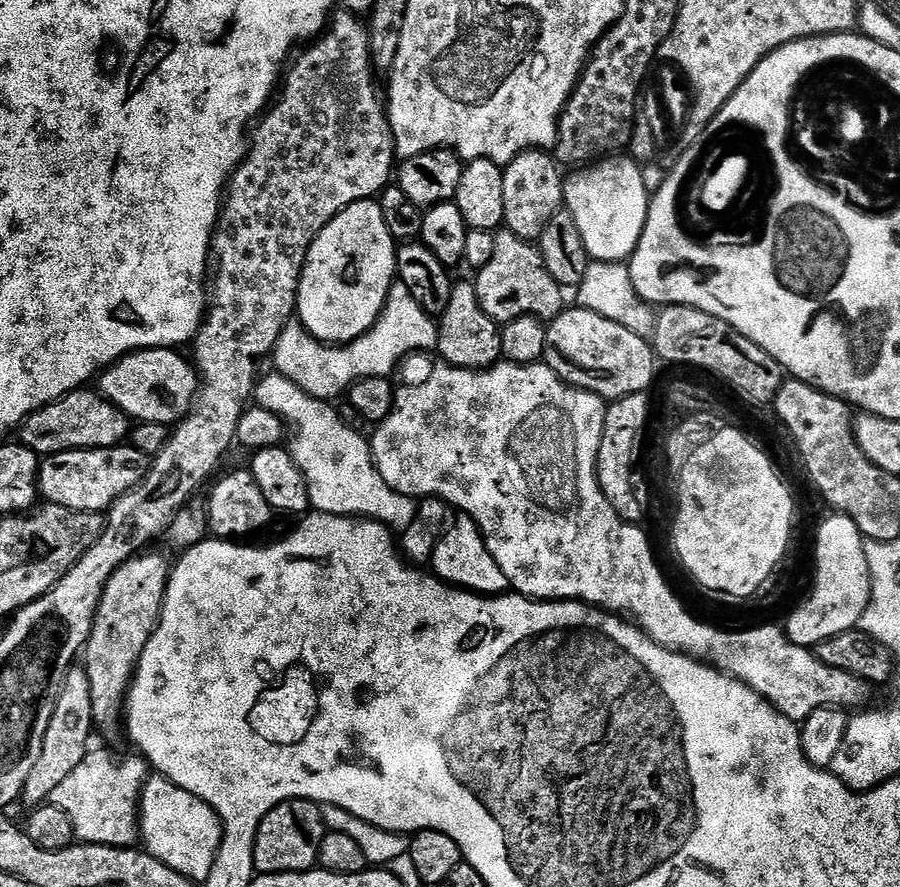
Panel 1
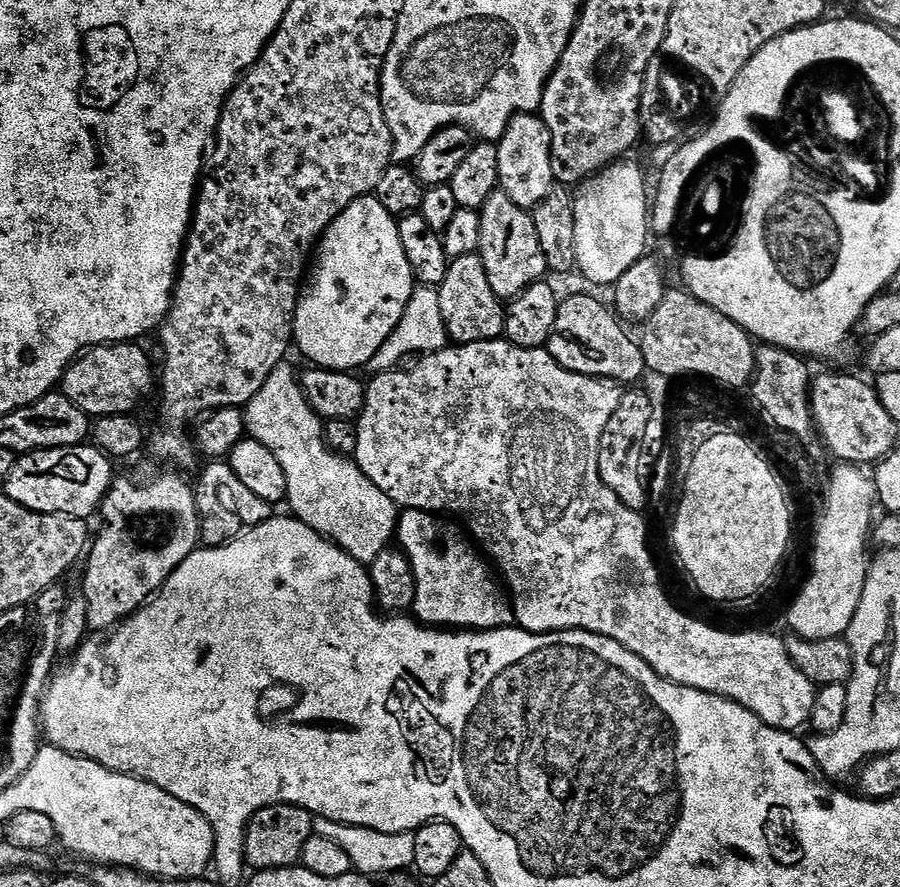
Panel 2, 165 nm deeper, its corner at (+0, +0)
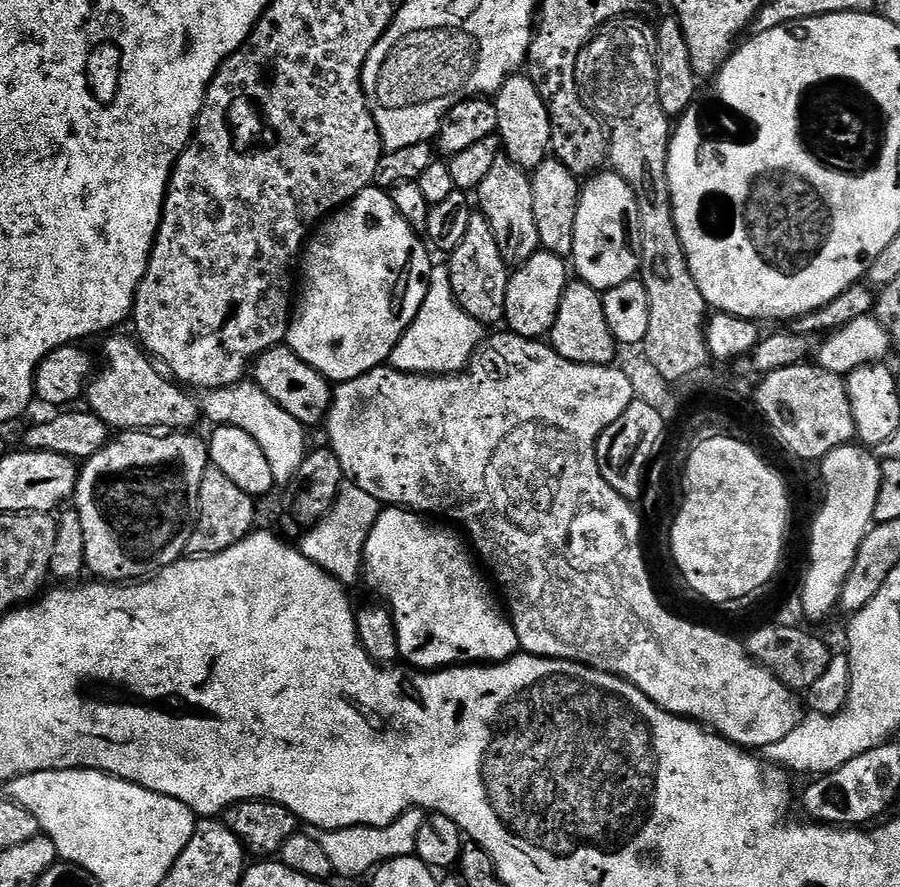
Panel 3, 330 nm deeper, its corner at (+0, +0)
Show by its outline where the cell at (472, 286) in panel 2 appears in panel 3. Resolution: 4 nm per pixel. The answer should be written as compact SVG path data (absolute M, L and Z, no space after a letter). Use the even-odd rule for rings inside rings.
M473 211L470 218L470 230L466 230L466 238L447 257L450 286L454 290L454 298L470 318L479 324L491 326L500 324L506 314L506 286L510 269L502 258L502 250L498 250L498 241L494 238L494 230L490 230L490 222L480 211Z

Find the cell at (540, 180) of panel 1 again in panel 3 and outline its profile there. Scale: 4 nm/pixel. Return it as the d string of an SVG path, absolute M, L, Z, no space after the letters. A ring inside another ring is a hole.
M517 74L505 80L494 97L494 103L498 110L496 130L503 155L512 159L519 168L535 170L542 161L549 159L552 151L550 114L546 110L546 102L542 102L542 94L538 94L534 82L528 75Z

